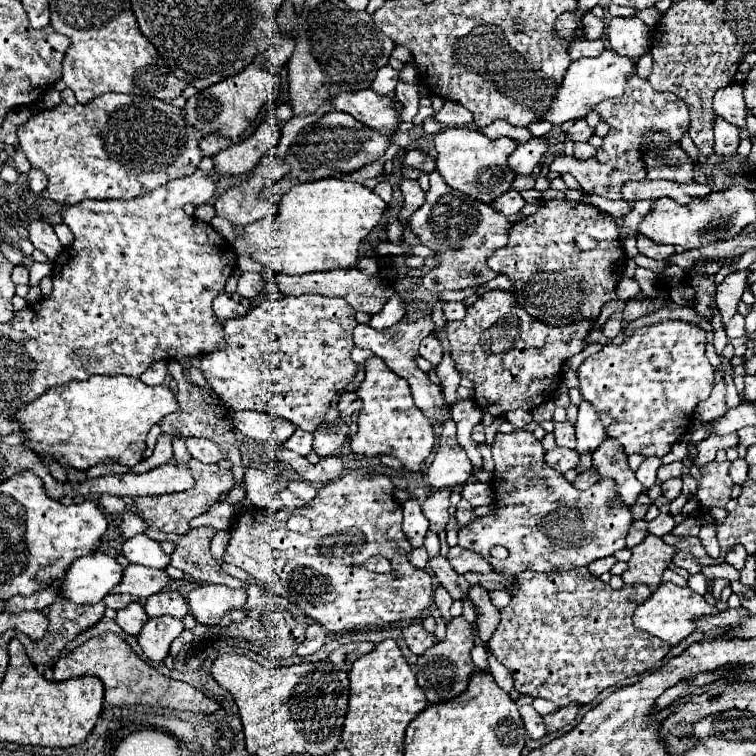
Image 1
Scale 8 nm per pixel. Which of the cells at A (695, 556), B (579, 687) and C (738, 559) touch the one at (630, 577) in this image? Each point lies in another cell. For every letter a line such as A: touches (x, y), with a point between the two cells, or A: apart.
A: touches (671, 546)
B: touches (640, 584)
C: apart

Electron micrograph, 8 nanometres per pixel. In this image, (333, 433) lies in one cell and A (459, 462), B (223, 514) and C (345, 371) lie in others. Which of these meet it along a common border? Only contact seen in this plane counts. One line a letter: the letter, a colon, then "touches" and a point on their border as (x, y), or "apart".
A: apart
B: apart
C: touches (321, 420)

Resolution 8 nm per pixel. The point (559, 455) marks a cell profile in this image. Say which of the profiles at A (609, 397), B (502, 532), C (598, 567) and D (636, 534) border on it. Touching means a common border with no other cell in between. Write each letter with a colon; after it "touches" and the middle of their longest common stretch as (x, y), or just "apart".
A: apart
B: touches (550, 466)
C: apart
D: apart

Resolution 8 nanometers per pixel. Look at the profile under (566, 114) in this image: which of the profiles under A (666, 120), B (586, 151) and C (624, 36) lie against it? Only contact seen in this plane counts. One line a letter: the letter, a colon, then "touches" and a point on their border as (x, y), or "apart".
A: touches (616, 96)
B: apart
C: touches (621, 54)

